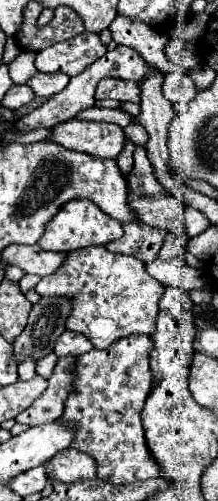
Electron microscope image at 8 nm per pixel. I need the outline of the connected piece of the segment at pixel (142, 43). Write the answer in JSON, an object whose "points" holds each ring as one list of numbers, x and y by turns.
{"points":[[116,16,116,20,112,22,112,26,108,30,112,32,112,40,116,44,126,44,126,46,134,48,138,54,142,54,142,58,148,64,158,66,158,70,162,70,162,72,178,70,164,56,164,48,166,48,168,38,164,34,156,32,154,28,150,28,142,22,134,22,126,16]]}

